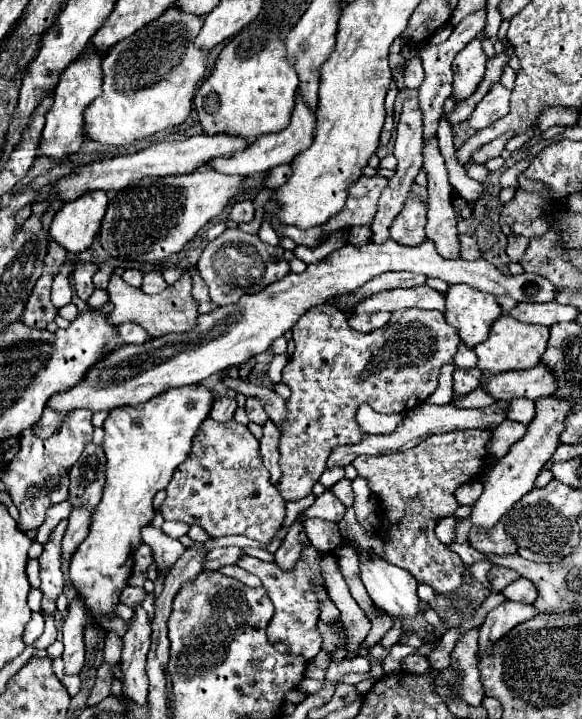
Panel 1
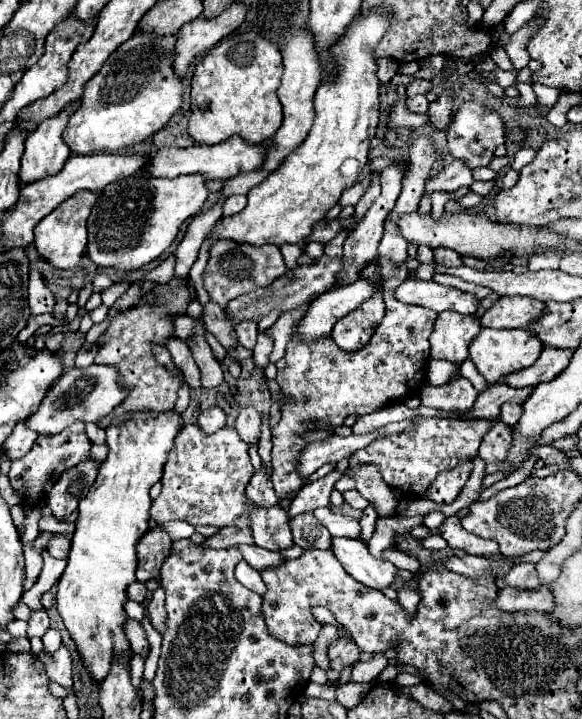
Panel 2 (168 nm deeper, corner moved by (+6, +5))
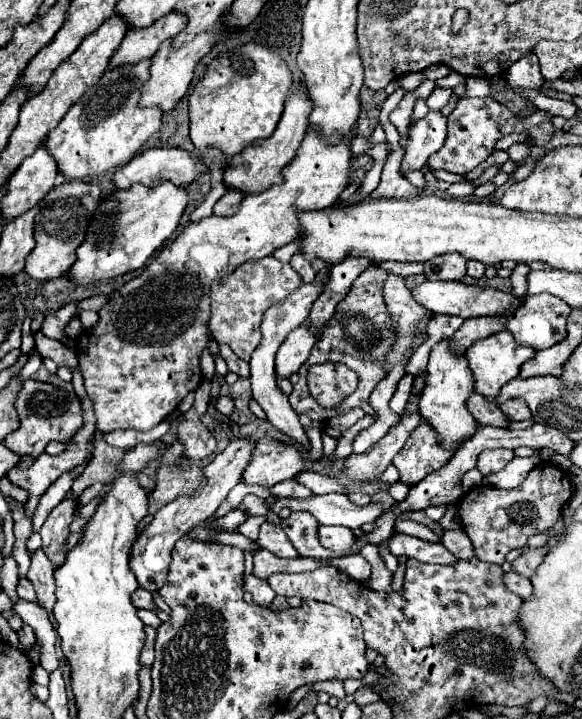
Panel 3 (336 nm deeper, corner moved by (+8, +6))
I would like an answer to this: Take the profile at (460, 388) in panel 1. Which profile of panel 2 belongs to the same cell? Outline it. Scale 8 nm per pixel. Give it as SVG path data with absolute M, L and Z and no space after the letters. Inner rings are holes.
M464 376L452 378L444 386L436 386L436 388L426 386L420 392L422 406L432 406L432 408L440 408L440 410L460 410L460 412L470 410L476 396L478 396L478 392L470 384L470 380Z

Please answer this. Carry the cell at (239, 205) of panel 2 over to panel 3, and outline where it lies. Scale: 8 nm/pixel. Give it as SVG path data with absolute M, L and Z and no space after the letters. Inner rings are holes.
M226 191L226 193L218 199L218 203L214 205L214 215L232 217L232 215L238 211L242 199L244 199L244 195L242 195L240 191Z

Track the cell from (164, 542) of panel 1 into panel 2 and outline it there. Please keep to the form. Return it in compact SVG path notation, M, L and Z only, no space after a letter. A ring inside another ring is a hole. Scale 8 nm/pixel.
M160 578L156 582L158 582L158 588L152 592L152 602L148 606L148 612L150 612L150 618L152 618L152 626L162 634L164 632L164 618L166 618L166 608L164 608L166 594L164 594Z

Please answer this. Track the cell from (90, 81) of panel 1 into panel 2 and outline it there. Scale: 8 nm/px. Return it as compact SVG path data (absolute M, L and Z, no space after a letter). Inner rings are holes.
M80 100L70 102L64 110L60 110L60 114L48 118L46 122L40 122L40 126L30 132L30 136L26 138L26 150L20 168L20 180L24 184L58 174L62 170L64 162L70 156L70 148L64 144L62 132L78 104Z

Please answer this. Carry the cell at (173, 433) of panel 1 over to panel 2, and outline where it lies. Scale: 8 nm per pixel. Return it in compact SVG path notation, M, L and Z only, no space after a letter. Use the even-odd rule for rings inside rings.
M176 410L160 412L156 418L152 412L128 412L120 418L114 418L112 424L106 428L106 446L108 456L100 464L98 478L92 484L90 492L78 506L78 520L76 520L76 532L72 538L72 550L68 556L68 566L64 574L58 580L58 592L56 592L56 606L64 620L66 630L76 642L76 648L94 676L94 680L104 680L106 672L110 670L110 662L114 656L130 658L130 642L126 640L122 632L122 624L126 622L124 614L124 602L126 598L126 586L136 580L136 566L138 566L138 550L136 544L142 538L142 534L148 532L148 520L150 520L150 488L160 482L162 468L166 464L166 456L170 448L174 446L176 434L182 430L182 414Z

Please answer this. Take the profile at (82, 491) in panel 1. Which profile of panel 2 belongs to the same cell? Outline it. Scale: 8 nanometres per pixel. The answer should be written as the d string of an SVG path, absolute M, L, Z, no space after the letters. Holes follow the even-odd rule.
M86 458L74 468L66 468L66 472L62 472L60 480L48 492L48 504L56 520L68 516L78 508L78 502L86 496L98 476L98 466L100 462L94 458Z

